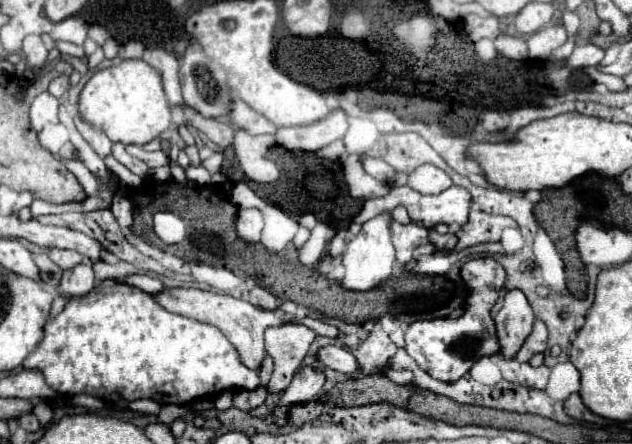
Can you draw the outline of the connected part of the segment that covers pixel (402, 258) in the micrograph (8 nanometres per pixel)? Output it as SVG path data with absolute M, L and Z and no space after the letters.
M391 222L391 240L397 250L397 266L405 268L413 258L413 250L421 244L427 244L427 230L413 222L407 226Z

